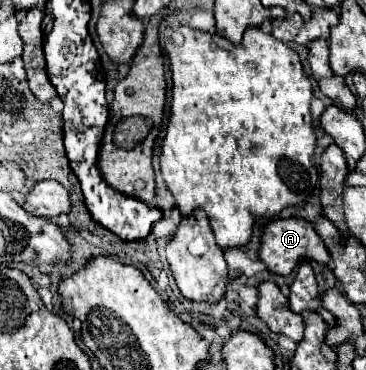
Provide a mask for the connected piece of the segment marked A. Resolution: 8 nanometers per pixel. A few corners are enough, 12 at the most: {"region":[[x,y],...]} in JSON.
{"region":[[312,222],[266,226],[260,258],[288,276],[298,262],[326,266],[330,252]]}

